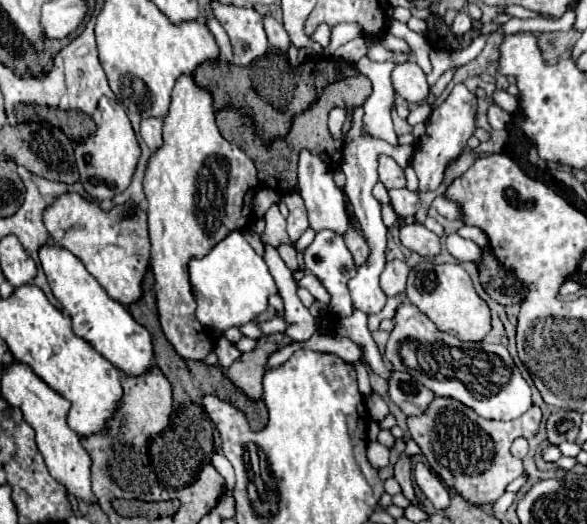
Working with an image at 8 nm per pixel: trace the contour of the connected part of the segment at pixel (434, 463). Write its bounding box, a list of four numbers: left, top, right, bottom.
[407,398,543,506]

